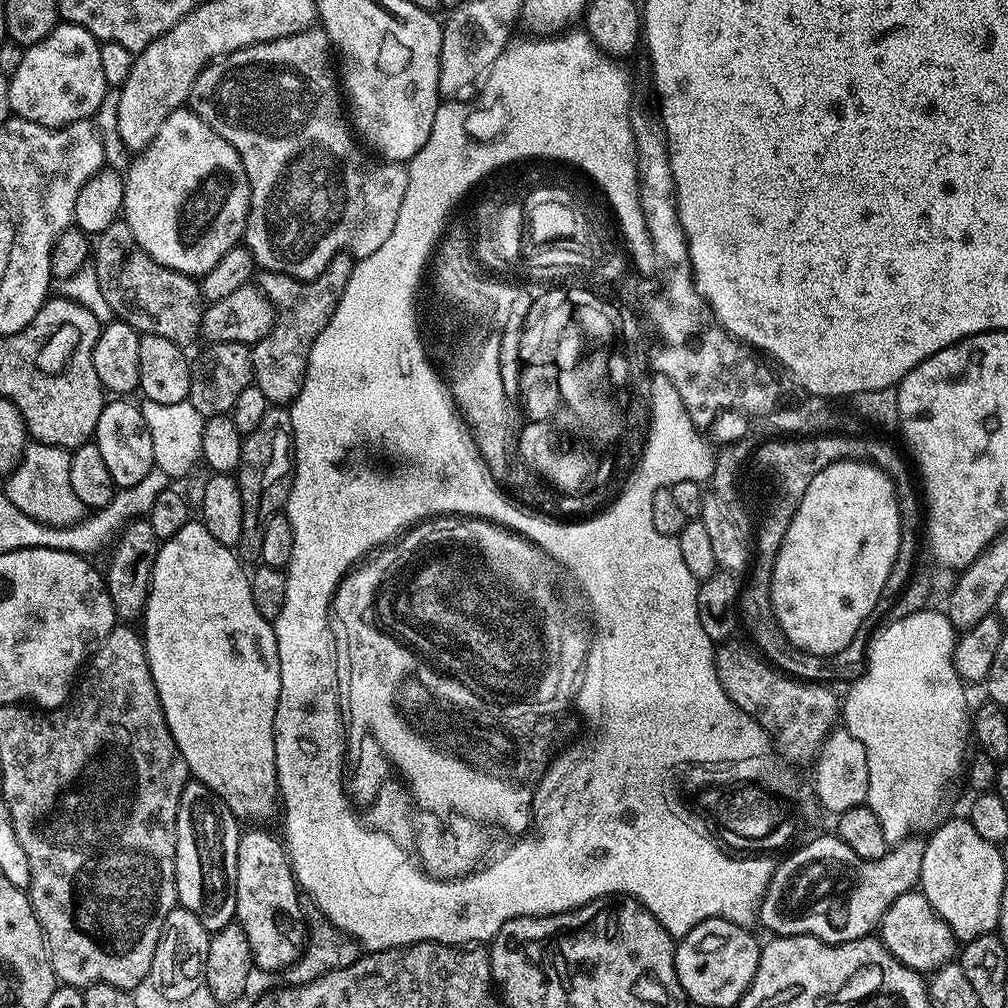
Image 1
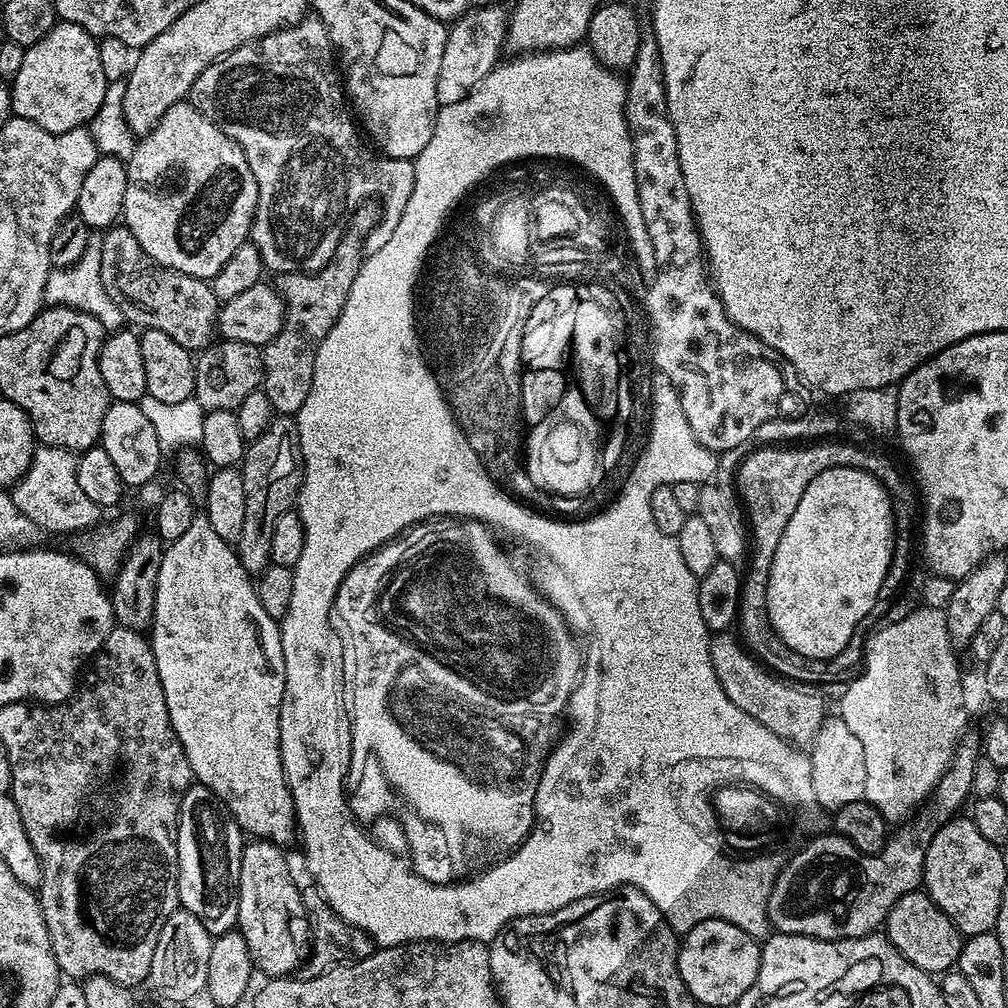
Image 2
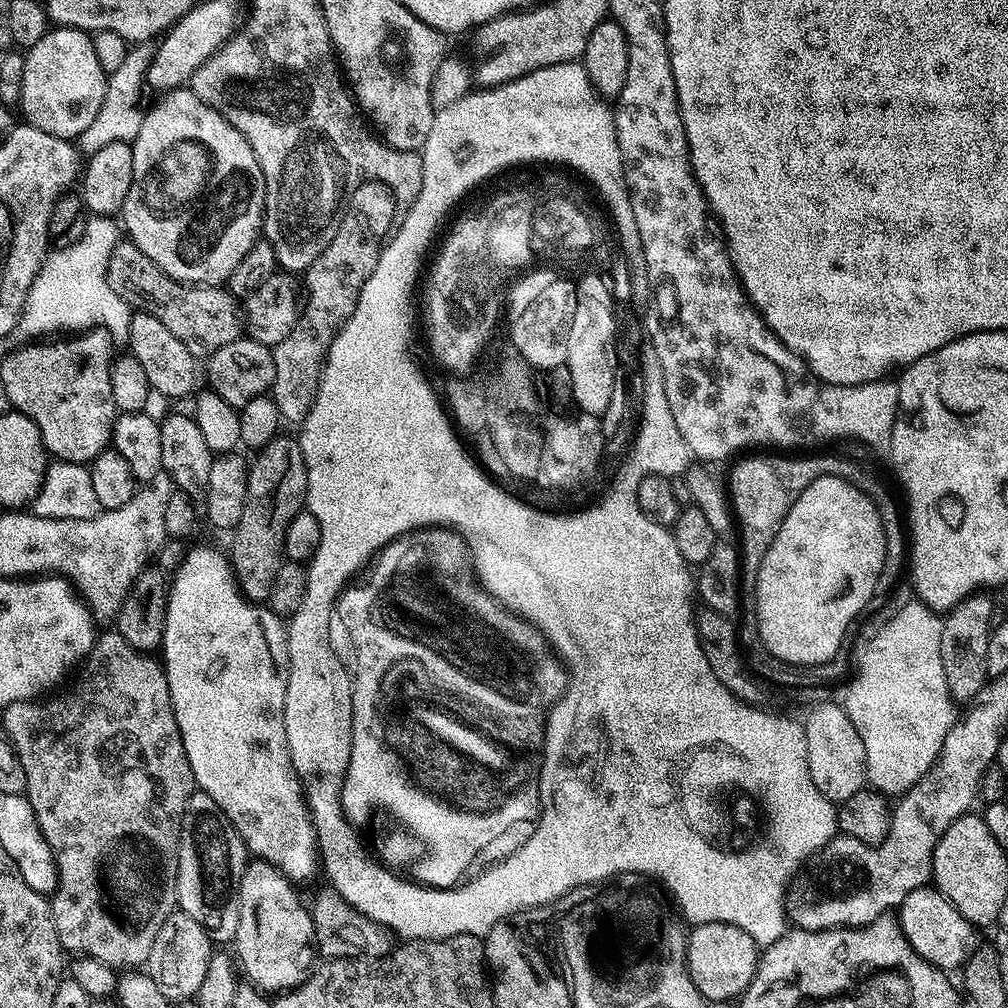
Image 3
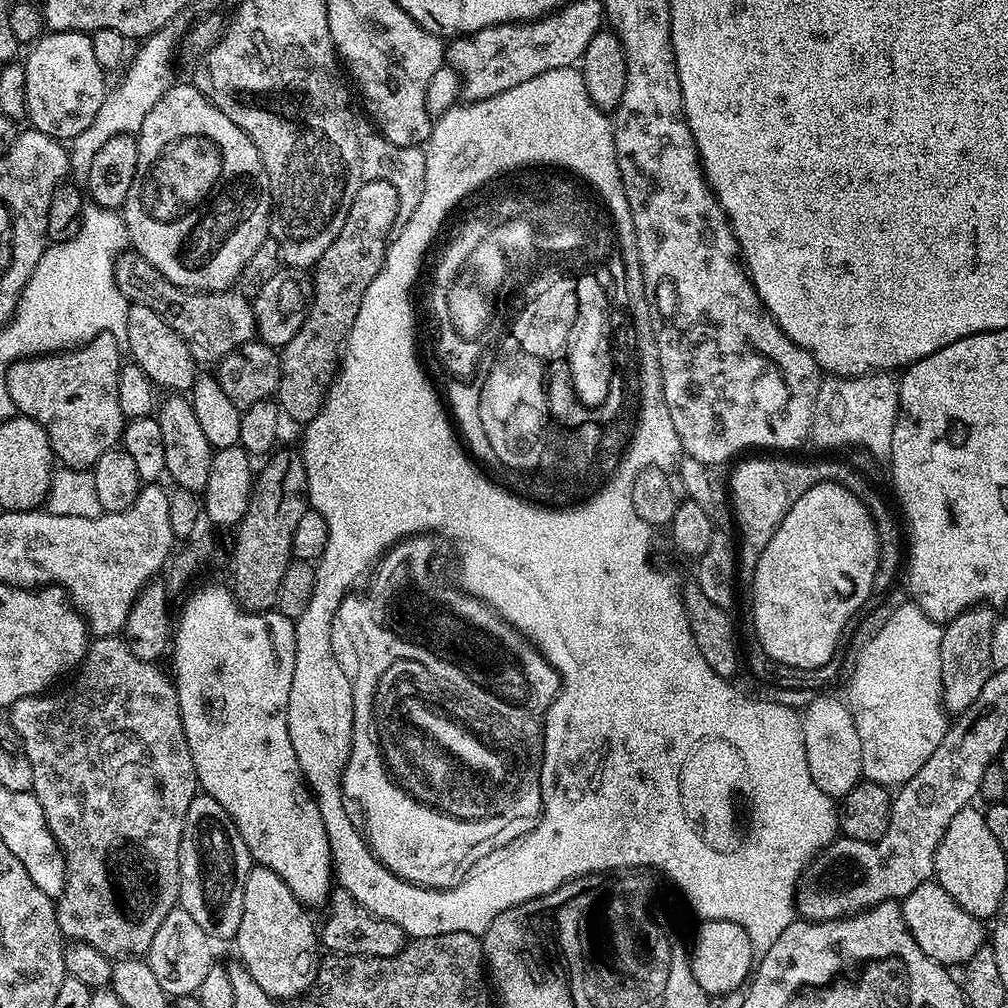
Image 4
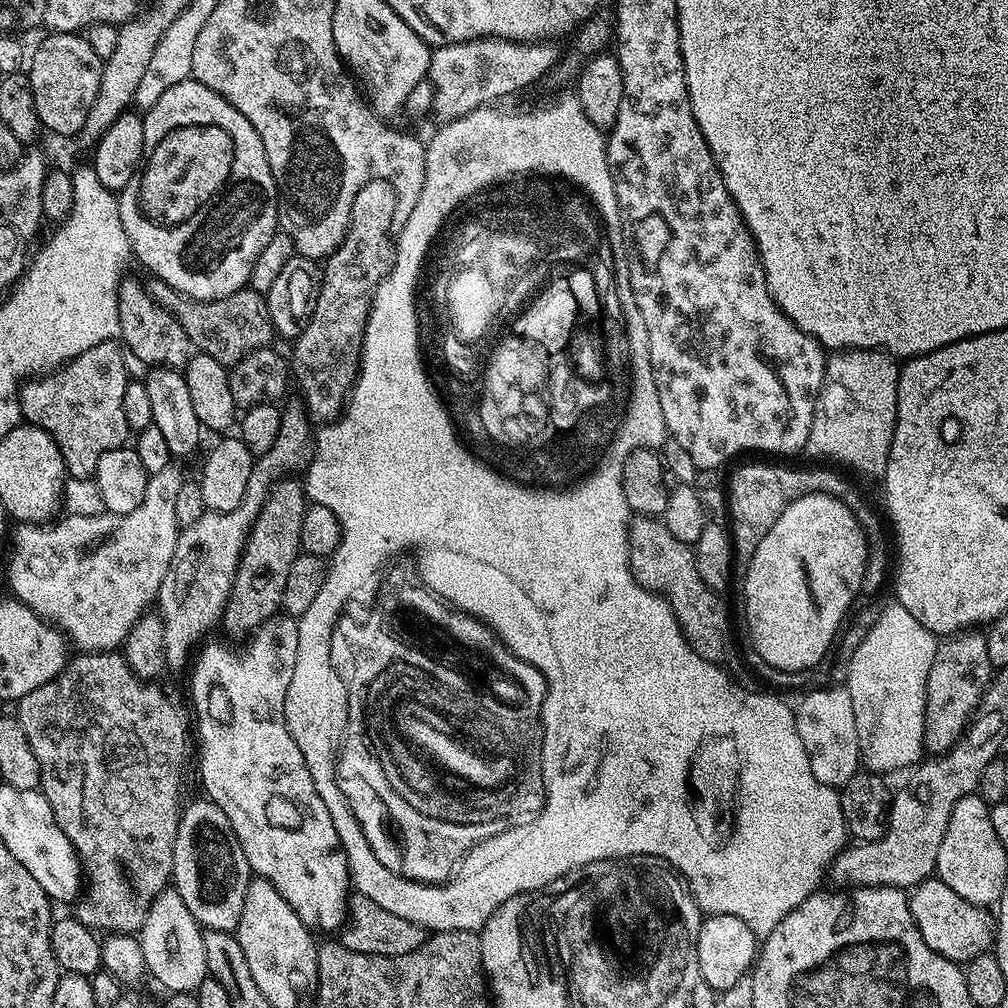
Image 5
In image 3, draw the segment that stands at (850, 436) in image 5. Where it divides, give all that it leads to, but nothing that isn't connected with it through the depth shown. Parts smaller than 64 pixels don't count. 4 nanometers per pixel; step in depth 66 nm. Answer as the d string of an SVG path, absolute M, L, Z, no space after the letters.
M885 378L865 384L829 384L821 387L812 404L810 424L820 436L853 436L872 448L891 449L894 422L899 409L900 385L895 379Z

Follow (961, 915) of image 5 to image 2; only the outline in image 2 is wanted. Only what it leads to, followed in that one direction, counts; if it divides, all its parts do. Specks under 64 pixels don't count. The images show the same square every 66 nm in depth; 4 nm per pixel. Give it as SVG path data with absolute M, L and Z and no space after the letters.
M917 890L906 894L902 898L898 898L898 902L888 912L886 935L888 941L890 941L907 960L914 962L914 966L918 966L924 972L929 974L943 974L957 967L960 958L962 937L959 930L954 926L954 922L950 922L950 918L932 901L932 897L928 895L927 891Z

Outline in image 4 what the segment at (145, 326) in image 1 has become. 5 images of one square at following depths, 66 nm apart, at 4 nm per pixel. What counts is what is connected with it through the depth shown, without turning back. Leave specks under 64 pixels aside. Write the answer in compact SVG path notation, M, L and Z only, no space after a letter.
M125 250L116 257L114 278L118 290L122 290L129 305L150 306L154 314L162 317L188 343L188 349L198 362L218 362L230 354L230 350L248 343L256 336L256 315L252 309L252 300L238 290L198 292L183 288L167 280L158 266L146 262L146 258L142 258L135 250Z

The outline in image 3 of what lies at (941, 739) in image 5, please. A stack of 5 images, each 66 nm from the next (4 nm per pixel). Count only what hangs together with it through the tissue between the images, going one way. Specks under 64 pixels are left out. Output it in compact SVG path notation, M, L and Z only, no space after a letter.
M971 594L947 609L942 626L942 668L946 670L946 680L957 702L971 702L986 687L989 679L986 670L986 650L988 637L994 627L991 620L994 601L982 594Z

